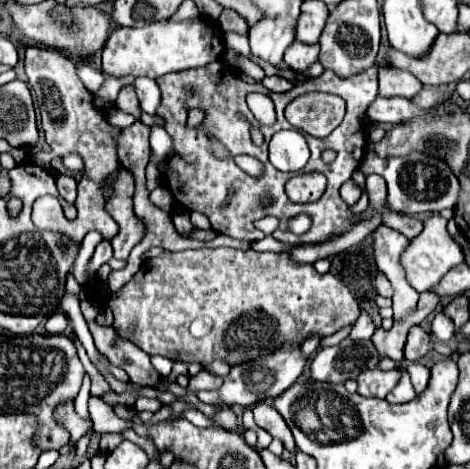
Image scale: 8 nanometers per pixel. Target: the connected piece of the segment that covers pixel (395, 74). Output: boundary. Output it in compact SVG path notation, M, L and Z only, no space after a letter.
M381 68L379 70L379 96L407 96L413 98L419 94L423 84L405 70L397 68Z

